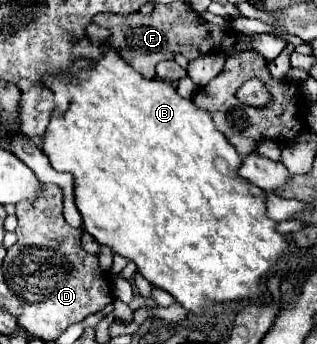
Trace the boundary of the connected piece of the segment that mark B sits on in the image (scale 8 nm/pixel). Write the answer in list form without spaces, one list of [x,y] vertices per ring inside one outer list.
[[[101,47],[103,49],[103,59],[99,63],[77,59],[73,65],[73,73],[57,75],[57,77],[47,77],[45,85],[49,89],[65,89],[67,99],[69,99],[69,111],[65,115],[55,115],[51,117],[51,123],[45,131],[43,137],[43,151],[51,161],[51,167],[55,171],[65,171],[75,177],[75,203],[77,209],[83,217],[83,227],[89,231],[99,243],[109,245],[113,253],[133,261],[139,269],[139,273],[155,287],[171,293],[177,303],[181,303],[189,313],[195,317],[203,317],[205,311],[215,305],[215,303],[229,303],[229,301],[243,301],[243,299],[265,299],[265,293],[261,289],[263,279],[267,279],[273,271],[271,267],[277,267],[279,257],[285,255],[289,249],[289,241],[285,235],[277,233],[277,221],[267,217],[267,193],[243,177],[239,177],[237,169],[243,161],[243,157],[237,153],[237,149],[223,139],[219,129],[215,129],[215,123],[211,121],[211,113],[205,113],[205,109],[195,107],[189,99],[183,99],[177,95],[175,87],[159,81],[159,79],[145,79],[141,73],[131,69],[115,49],[111,47]]]

